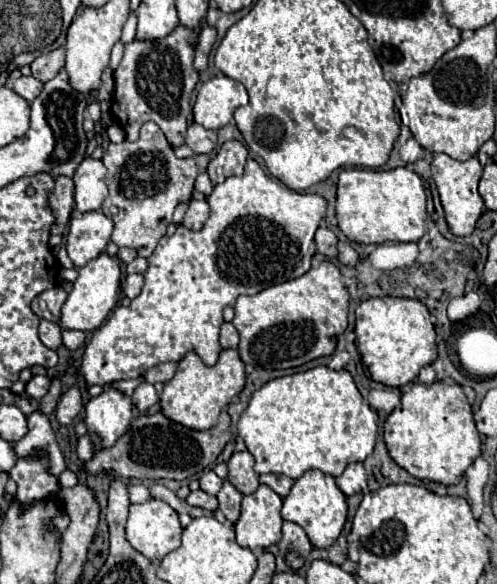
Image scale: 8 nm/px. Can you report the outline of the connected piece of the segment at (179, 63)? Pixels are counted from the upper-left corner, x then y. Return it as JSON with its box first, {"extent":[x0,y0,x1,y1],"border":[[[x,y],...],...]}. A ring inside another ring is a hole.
{"extent":[112,26,198,148],"border":[[[178,26],[166,40],[142,42],[134,40],[126,44],[124,58],[116,70],[116,88],[114,88],[114,106],[112,114],[116,122],[126,132],[126,140],[138,140],[140,126],[148,120],[156,122],[166,134],[172,148],[184,144],[188,114],[192,114],[190,98],[198,82],[198,72],[192,68],[194,62],[194,44],[190,44],[188,28]]]}

